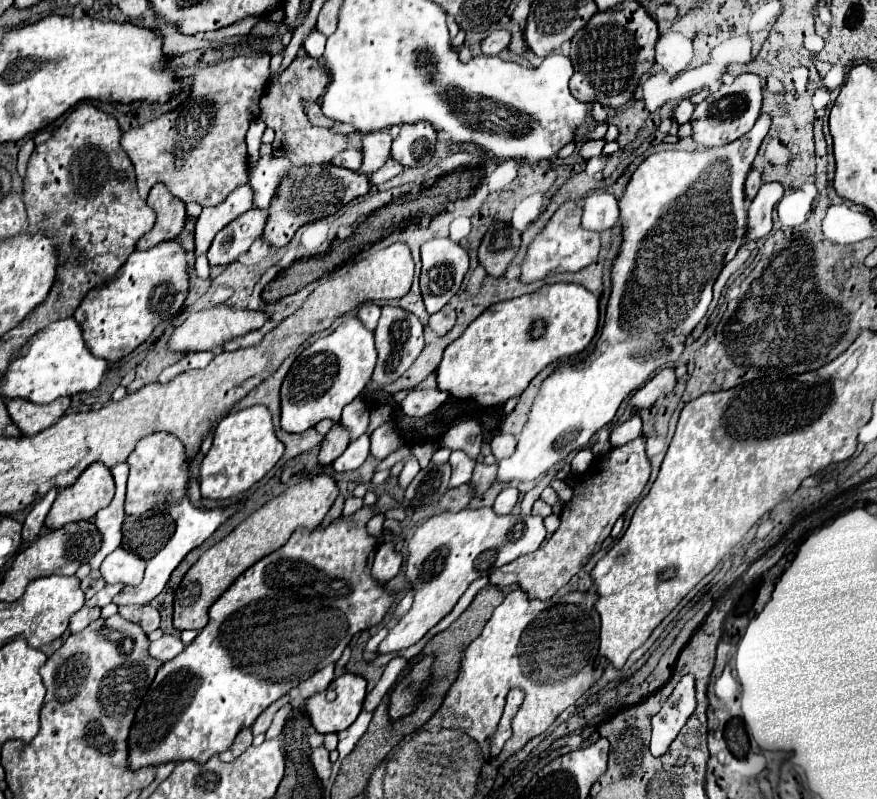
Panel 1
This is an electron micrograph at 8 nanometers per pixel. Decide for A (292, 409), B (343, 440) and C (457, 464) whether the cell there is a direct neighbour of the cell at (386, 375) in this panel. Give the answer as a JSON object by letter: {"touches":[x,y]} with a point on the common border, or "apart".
{"A":{"touches":[376,358]},"B":"apart","C":"apart"}

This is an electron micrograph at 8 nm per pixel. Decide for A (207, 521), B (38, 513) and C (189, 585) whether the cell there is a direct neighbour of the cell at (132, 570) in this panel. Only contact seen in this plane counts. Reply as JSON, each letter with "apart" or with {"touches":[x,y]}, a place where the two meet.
{"A":{"touches":[142,578]},"B":"apart","C":"apart"}

